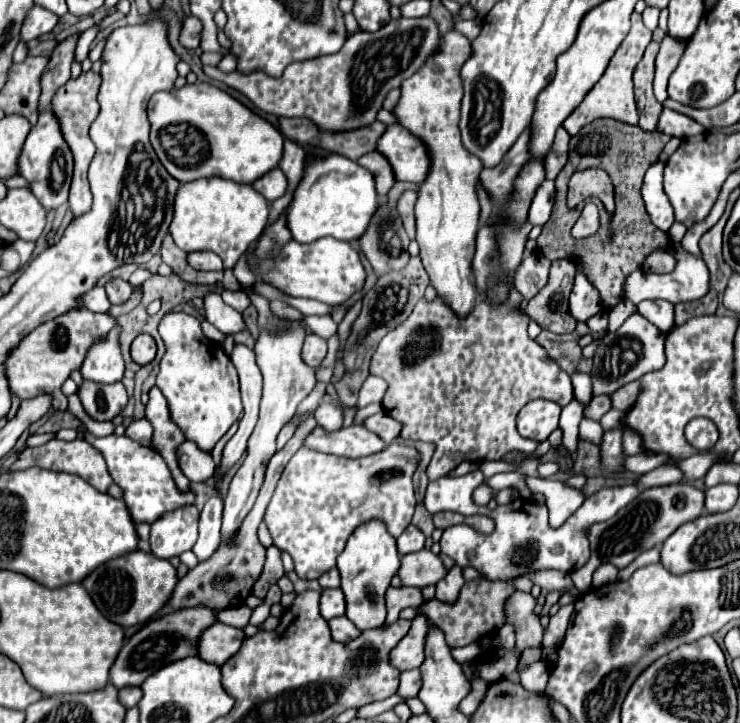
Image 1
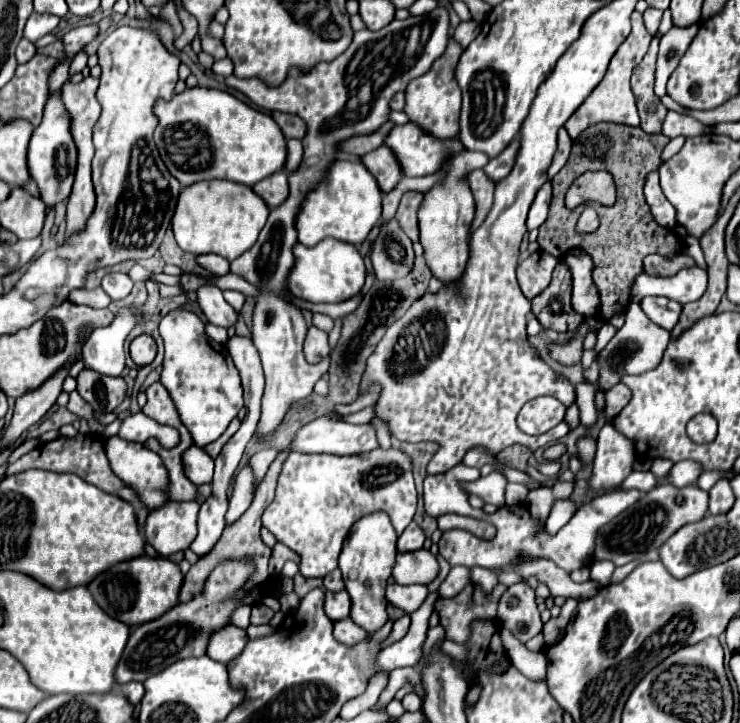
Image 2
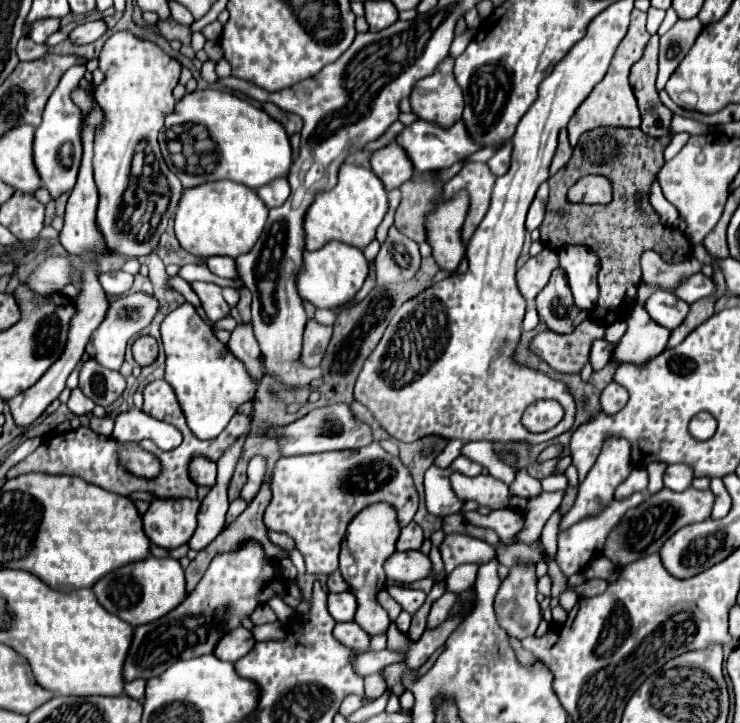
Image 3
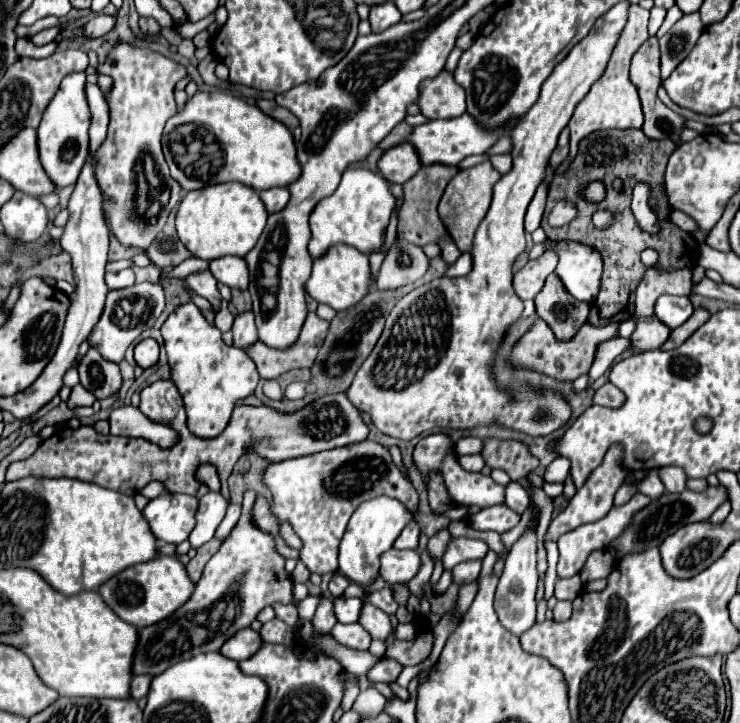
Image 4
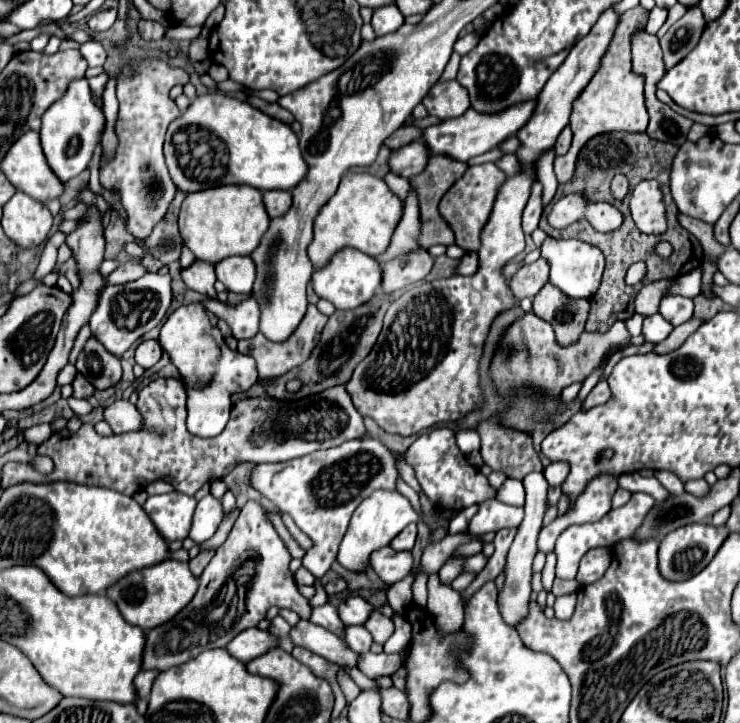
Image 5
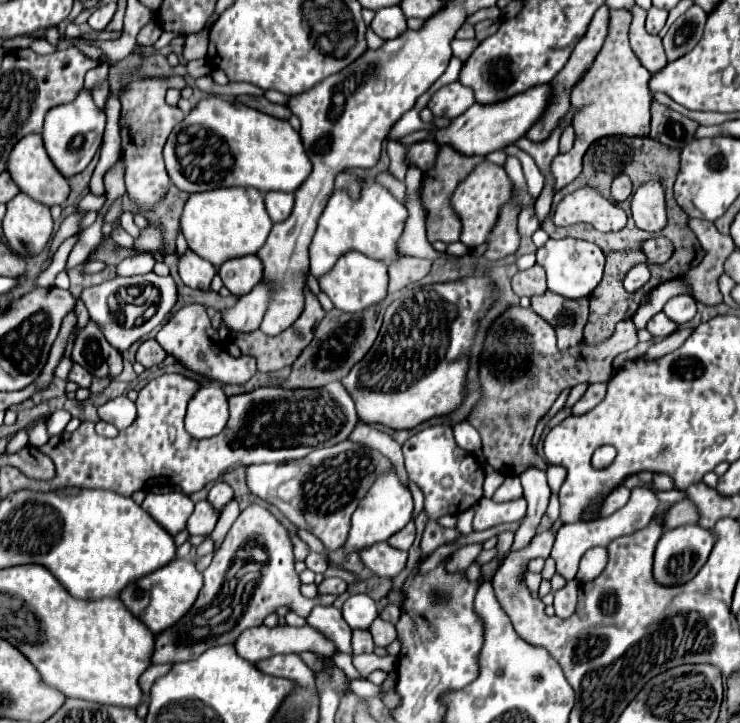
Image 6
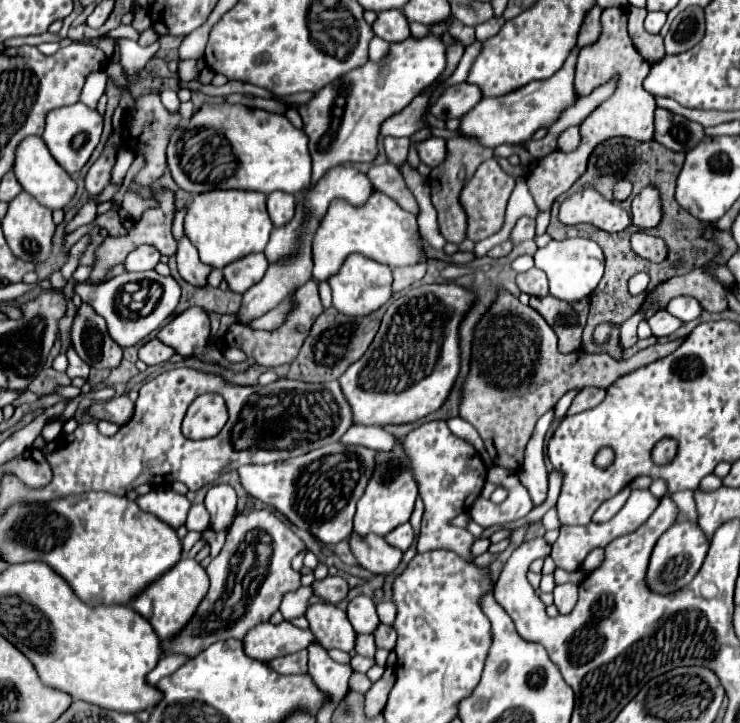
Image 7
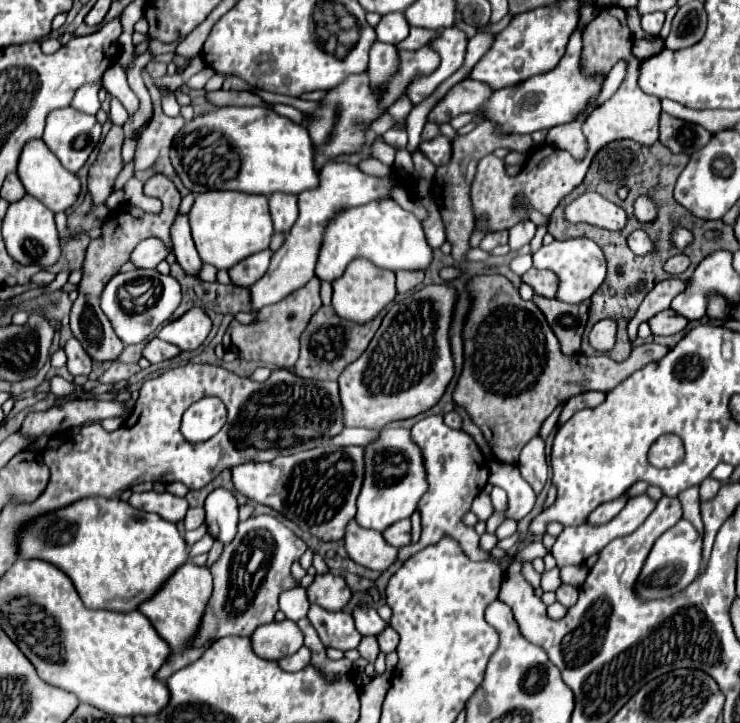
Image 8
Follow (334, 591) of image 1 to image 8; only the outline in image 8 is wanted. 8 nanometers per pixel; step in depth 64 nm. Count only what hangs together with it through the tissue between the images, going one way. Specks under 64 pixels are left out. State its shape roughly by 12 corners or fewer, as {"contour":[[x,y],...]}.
{"contour":[[362,602],[352,618],[362,636],[378,636],[386,622]]}

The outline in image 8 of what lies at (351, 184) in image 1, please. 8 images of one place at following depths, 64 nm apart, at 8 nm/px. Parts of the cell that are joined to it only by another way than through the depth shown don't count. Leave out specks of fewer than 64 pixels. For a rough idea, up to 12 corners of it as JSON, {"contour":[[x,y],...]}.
{"contour":[[390,200],[338,210],[316,276],[354,258],[386,270],[432,262],[420,220]]}

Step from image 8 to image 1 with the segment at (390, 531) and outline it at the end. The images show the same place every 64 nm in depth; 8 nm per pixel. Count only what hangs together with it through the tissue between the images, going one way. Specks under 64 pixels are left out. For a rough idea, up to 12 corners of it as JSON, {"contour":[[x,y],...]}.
{"contour":[[408,526],[398,538],[398,552],[410,554],[424,548],[424,534]]}

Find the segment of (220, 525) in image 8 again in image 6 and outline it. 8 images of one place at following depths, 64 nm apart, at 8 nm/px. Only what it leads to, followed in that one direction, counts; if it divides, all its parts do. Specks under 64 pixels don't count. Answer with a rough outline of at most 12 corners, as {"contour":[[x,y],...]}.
{"contour":[[226,482],[210,488],[208,502],[222,510],[232,498],[232,488]]}

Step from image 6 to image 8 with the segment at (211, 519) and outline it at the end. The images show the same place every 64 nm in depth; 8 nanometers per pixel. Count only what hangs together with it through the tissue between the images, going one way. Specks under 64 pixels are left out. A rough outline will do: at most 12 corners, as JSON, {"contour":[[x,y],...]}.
{"contour":[[190,508],[184,526],[186,530],[202,526],[206,520],[204,508]]}

